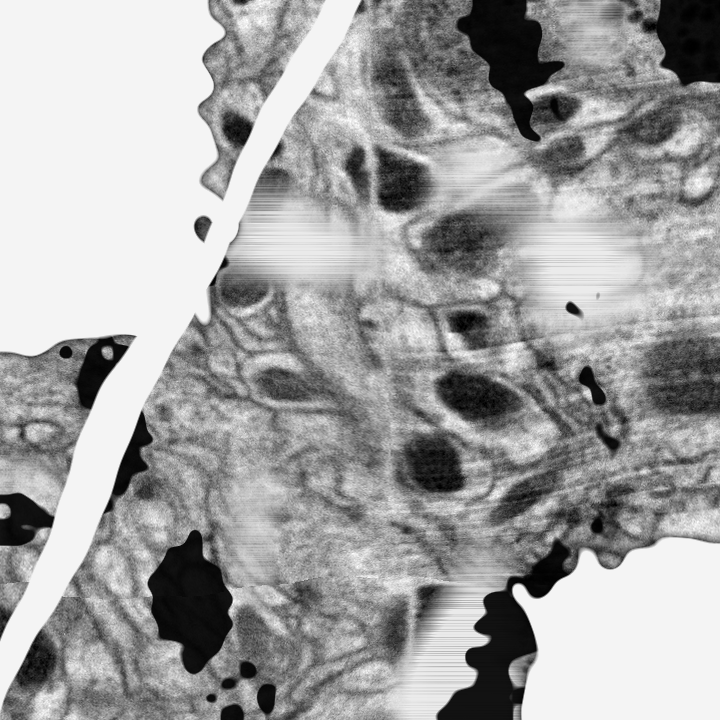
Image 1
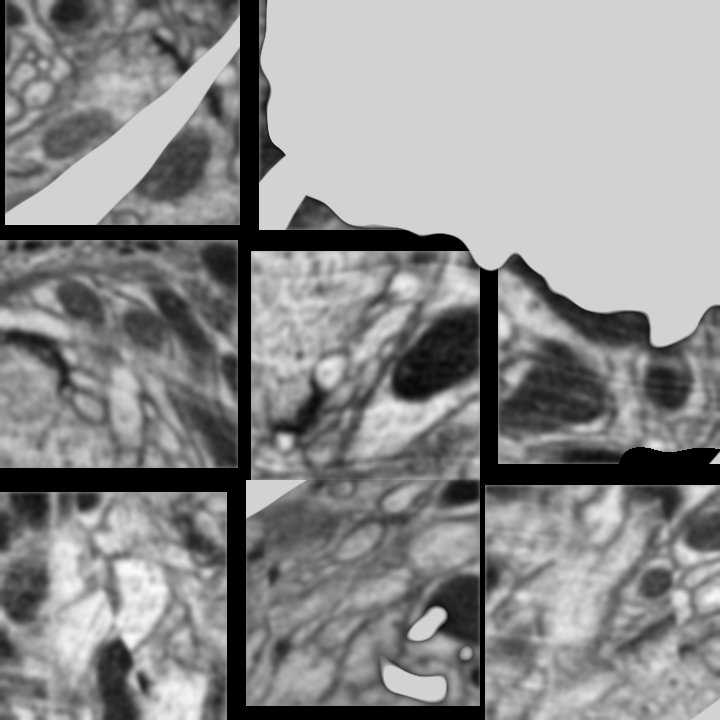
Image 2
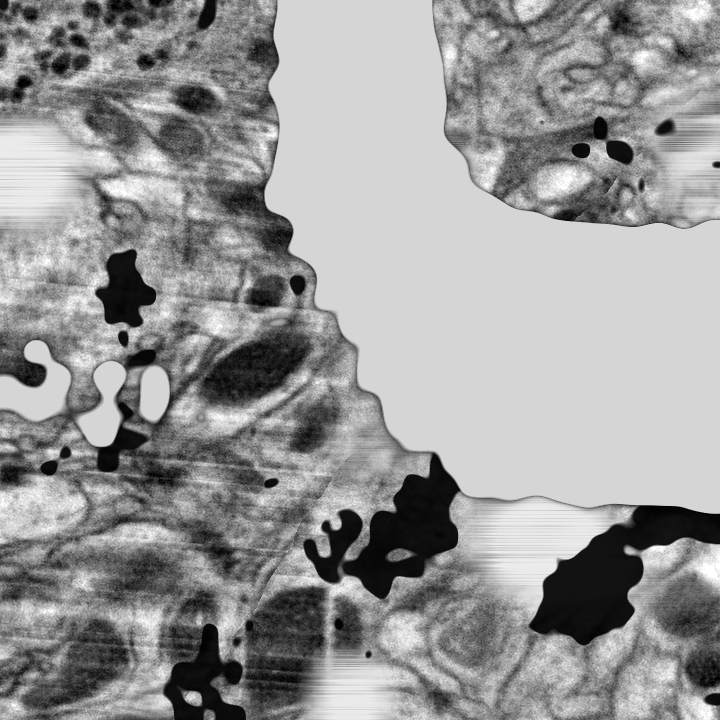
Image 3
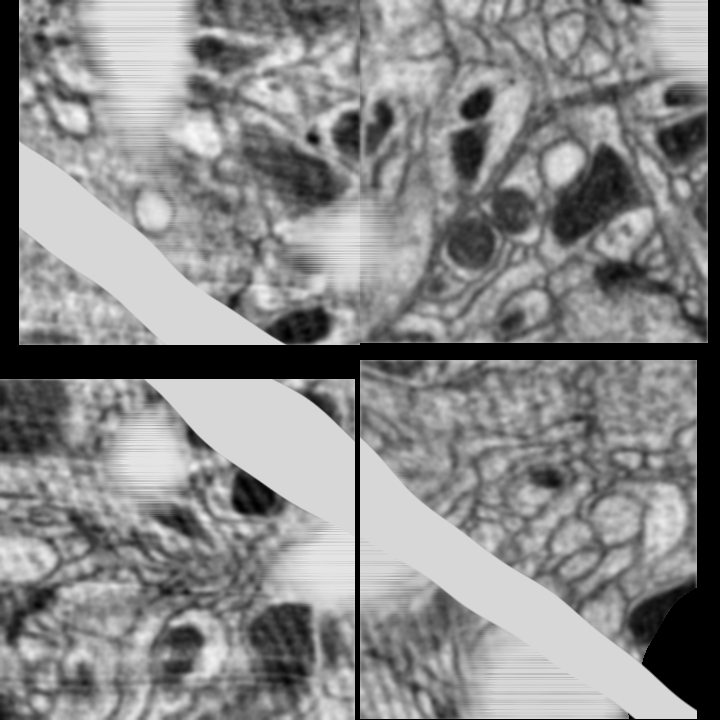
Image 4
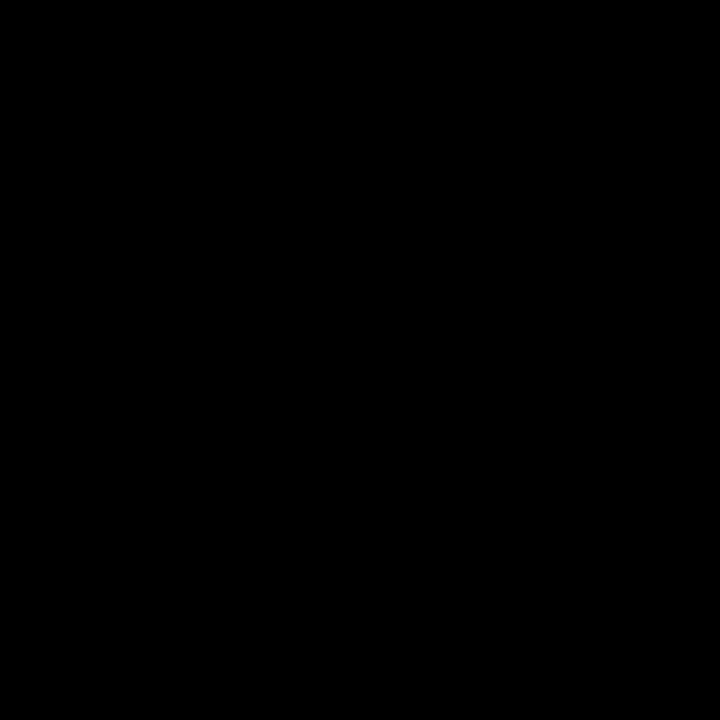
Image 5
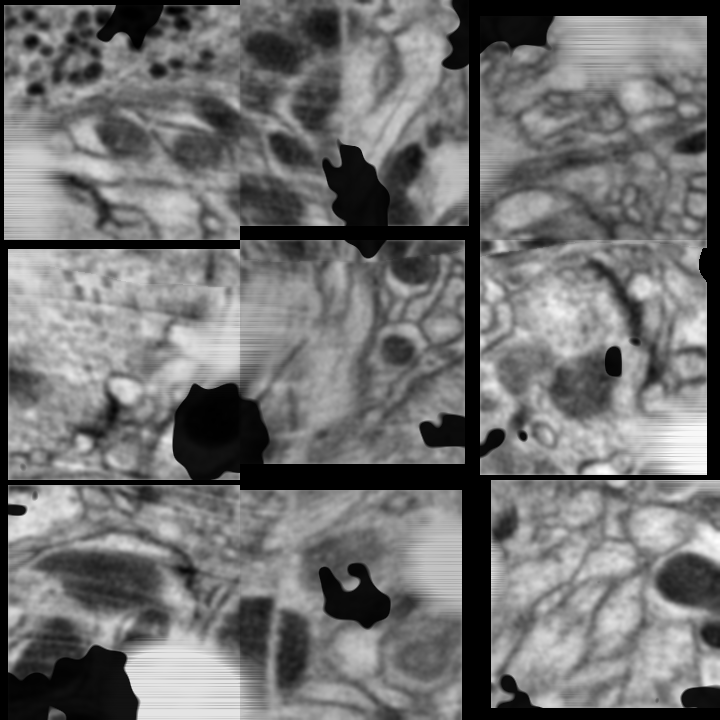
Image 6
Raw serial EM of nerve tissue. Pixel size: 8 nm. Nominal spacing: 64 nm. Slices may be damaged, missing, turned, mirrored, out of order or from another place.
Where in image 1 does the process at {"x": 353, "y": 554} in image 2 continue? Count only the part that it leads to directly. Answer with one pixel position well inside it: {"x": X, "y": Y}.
{"x": 151, "y": 508}

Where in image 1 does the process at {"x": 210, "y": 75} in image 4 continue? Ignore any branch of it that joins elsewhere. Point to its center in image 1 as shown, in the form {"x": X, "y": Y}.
{"x": 563, "y": 151}

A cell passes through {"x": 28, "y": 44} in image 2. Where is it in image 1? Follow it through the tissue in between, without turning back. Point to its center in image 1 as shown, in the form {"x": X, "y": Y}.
{"x": 245, "y": 342}

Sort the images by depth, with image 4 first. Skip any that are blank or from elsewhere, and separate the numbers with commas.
4, 1, 3, 6, 2

